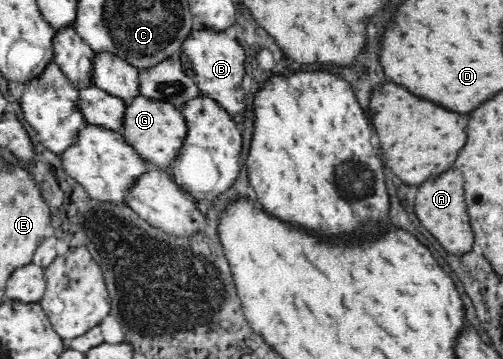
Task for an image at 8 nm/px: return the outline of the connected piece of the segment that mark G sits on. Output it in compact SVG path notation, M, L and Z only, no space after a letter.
M140 94L127 103L122 113L122 129L126 143L136 150L140 158L149 166L164 169L174 161L187 133L186 122L179 108Z

